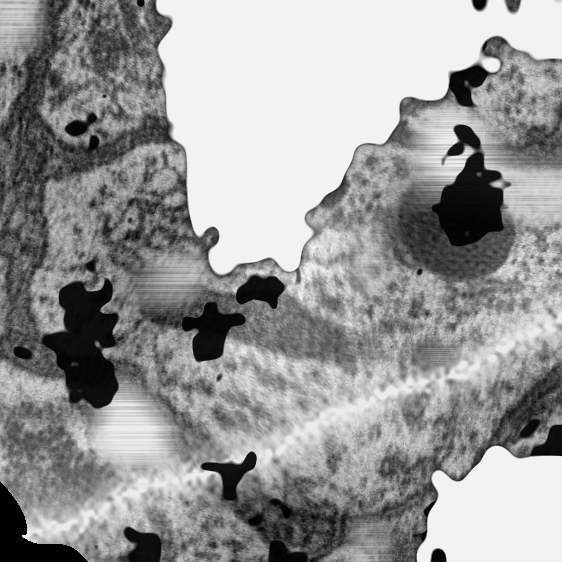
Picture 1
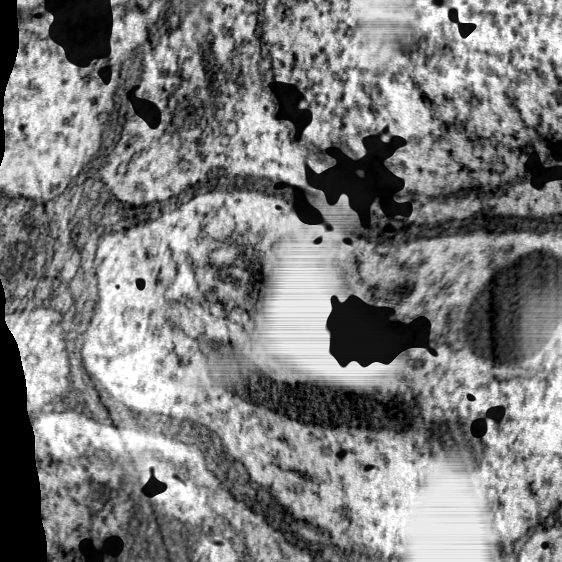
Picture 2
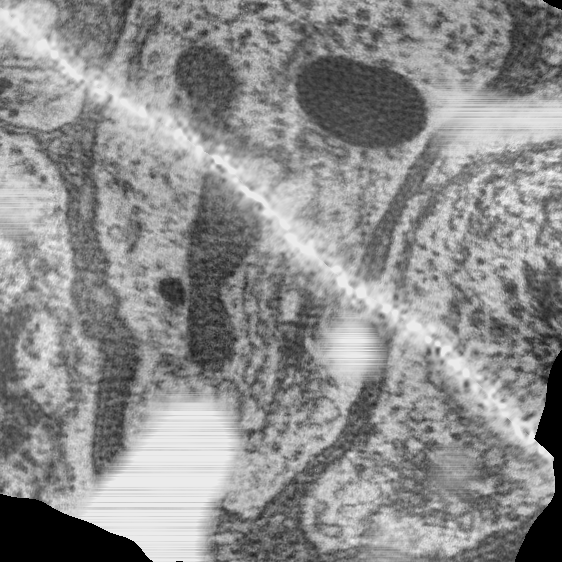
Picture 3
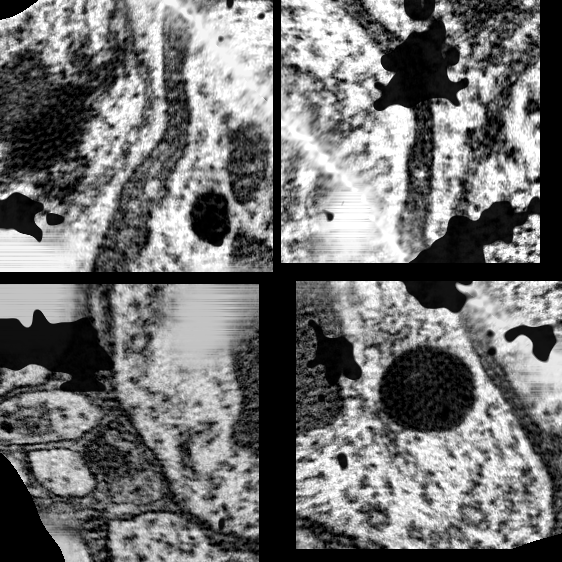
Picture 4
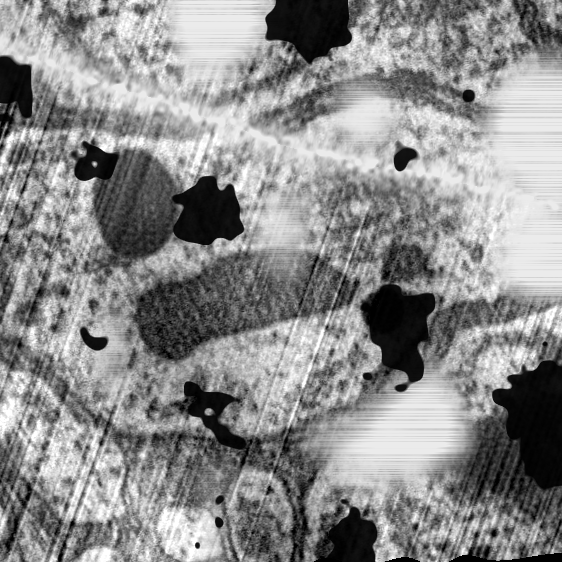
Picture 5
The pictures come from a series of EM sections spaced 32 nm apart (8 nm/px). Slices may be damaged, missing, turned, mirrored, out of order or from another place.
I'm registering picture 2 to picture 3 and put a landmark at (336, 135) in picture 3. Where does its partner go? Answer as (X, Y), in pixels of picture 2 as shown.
(466, 321)

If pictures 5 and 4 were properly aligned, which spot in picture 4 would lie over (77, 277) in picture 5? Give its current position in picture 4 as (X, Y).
(390, 463)

